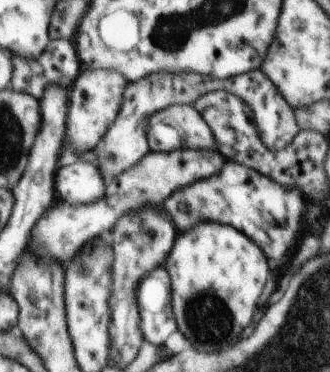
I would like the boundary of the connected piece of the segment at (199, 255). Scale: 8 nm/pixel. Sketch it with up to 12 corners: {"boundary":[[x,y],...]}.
{"boundary":[[199,222],[165,266],[179,332],[217,354],[251,322],[269,266]]}

